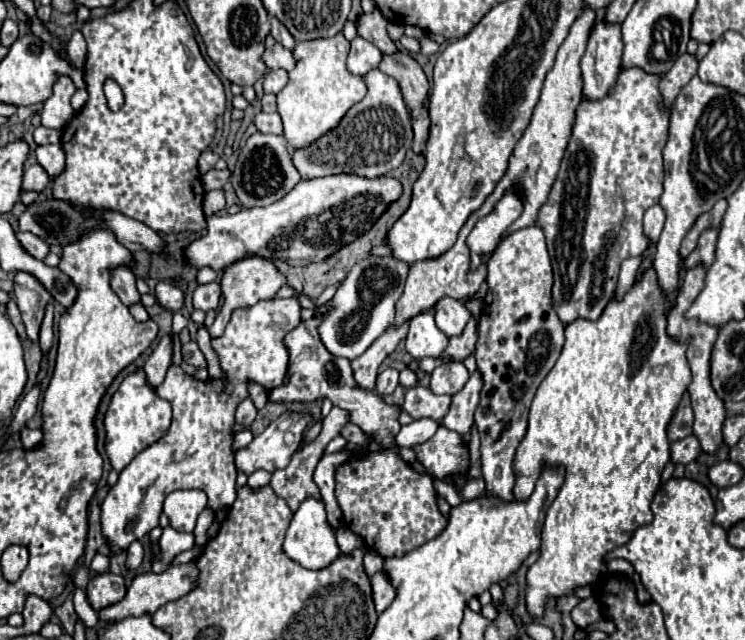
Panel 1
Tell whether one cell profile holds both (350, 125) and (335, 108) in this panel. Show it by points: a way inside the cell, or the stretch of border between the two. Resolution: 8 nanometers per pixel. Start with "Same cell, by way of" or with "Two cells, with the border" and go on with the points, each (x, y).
Two cells, with the border (298, 148), (310, 145), (318, 137), (338, 126), (342, 117), (348, 112), (348, 109), (366, 96), (367, 85), (364, 78)

